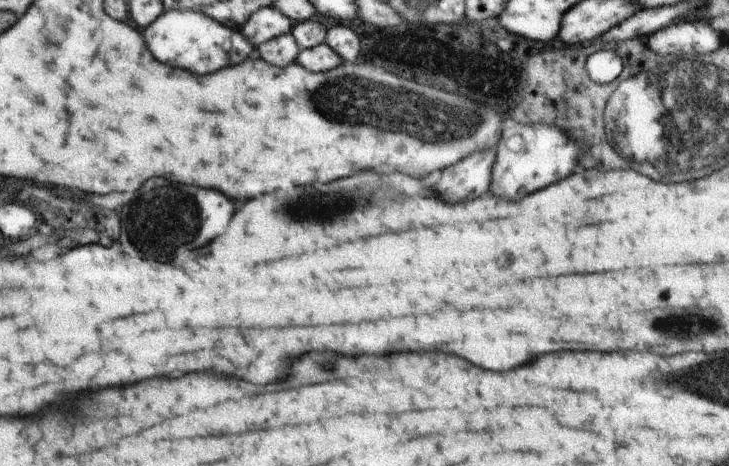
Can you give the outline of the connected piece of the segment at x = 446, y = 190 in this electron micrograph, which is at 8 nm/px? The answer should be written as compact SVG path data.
M486 149L463 158L440 174L432 192L444 202L464 202L488 192L492 178L495 150Z

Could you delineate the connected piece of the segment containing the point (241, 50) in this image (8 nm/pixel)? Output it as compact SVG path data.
M188 8L184 11L180 9L164 11L152 24L145 28L144 38L146 38L146 44L148 44L148 48L150 48L150 52L154 54L156 60L160 60L168 66L180 66L180 68L196 72L196 74L210 74L210 72L216 72L218 68L240 64L248 56L250 58L256 57L256 52L258 52L258 48L254 48L240 29L224 26L204 13Z

